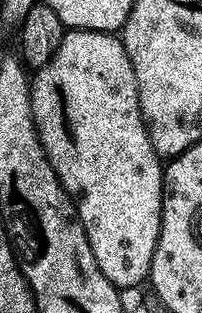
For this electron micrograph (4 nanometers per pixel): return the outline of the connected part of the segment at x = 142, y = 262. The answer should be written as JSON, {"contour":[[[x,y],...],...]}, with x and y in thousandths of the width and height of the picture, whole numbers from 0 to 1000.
{"contour":[[[455,93],[317,102],[302,150],[282,150],[262,188],[243,188],[223,214],[168,224],[153,326],[173,403],[243,521],[312,604],[371,645],[500,879],[589,927],[683,920],[733,895],[787,760],[817,527],[767,486],[728,390],[688,351],[678,252],[604,128],[569,105]]]}

